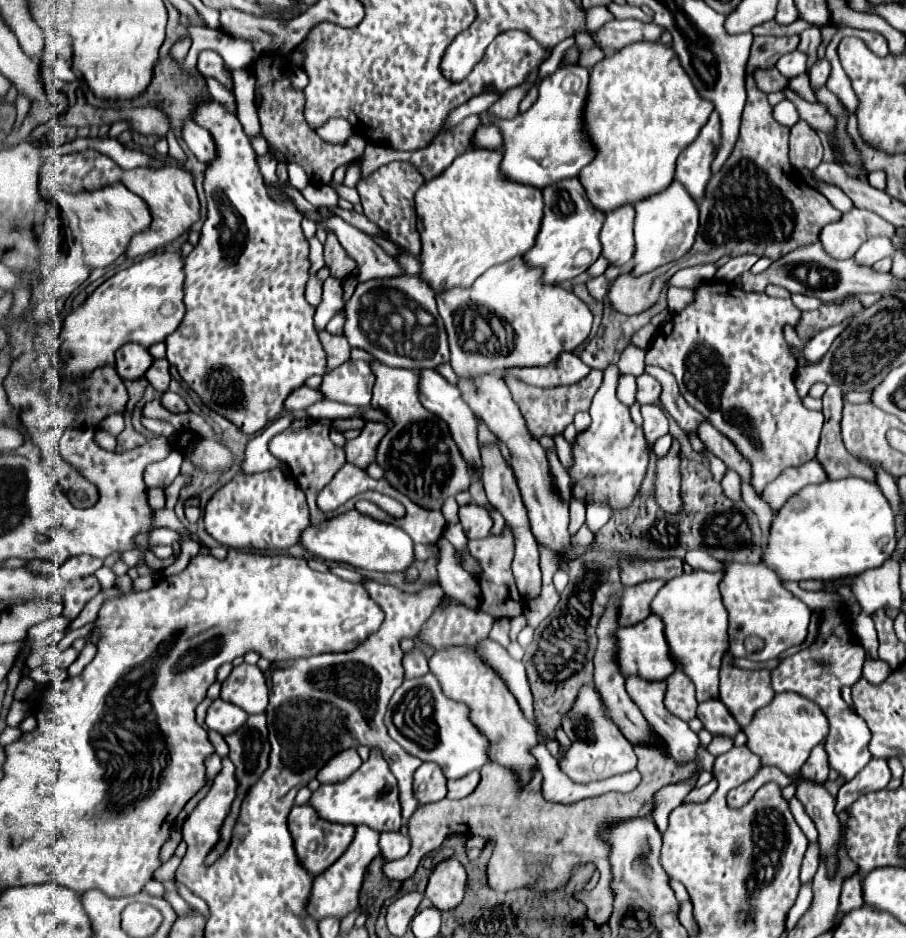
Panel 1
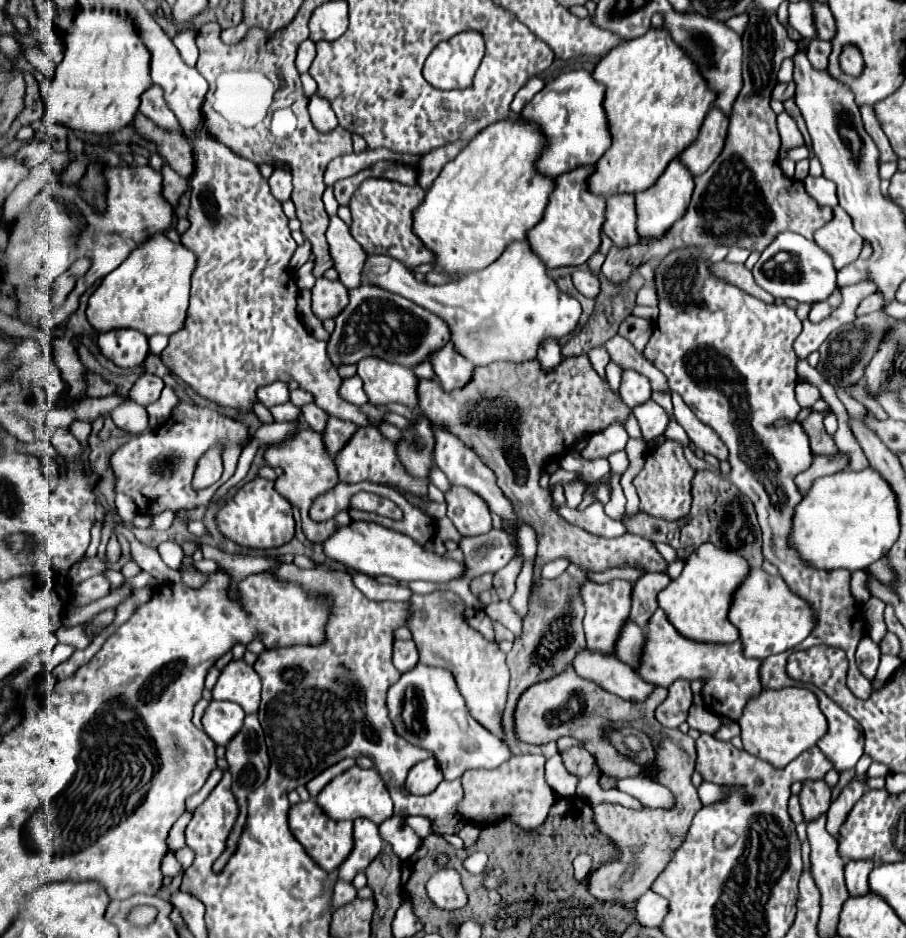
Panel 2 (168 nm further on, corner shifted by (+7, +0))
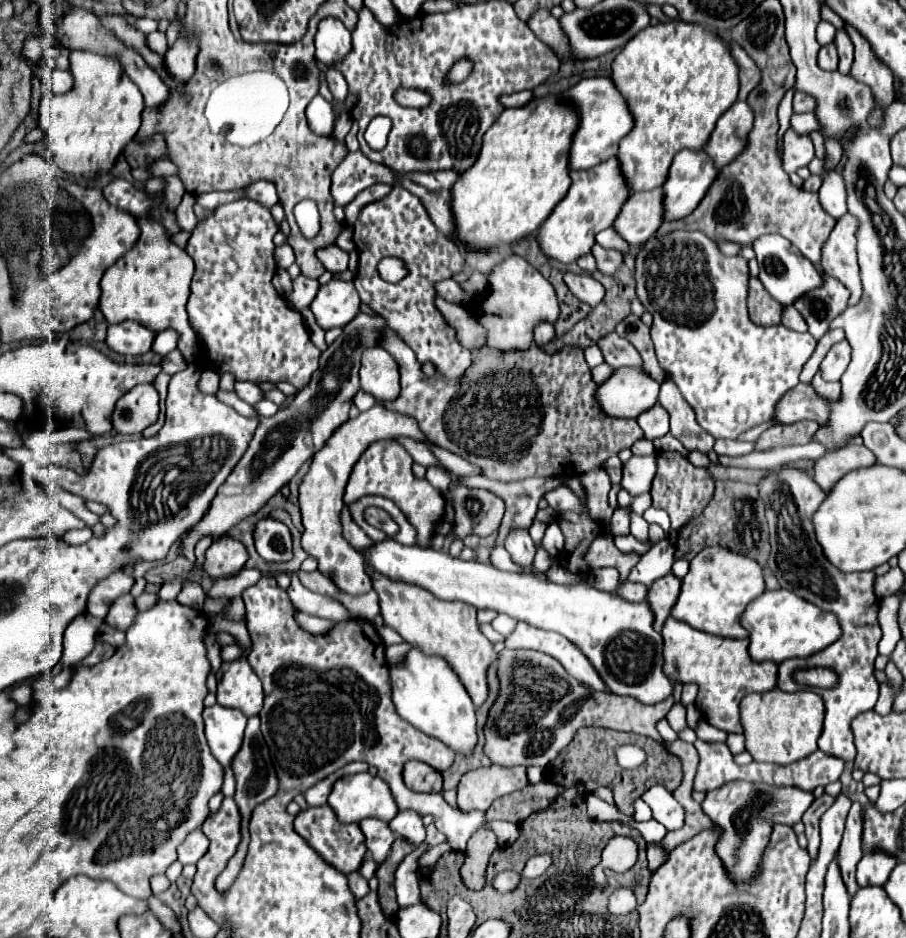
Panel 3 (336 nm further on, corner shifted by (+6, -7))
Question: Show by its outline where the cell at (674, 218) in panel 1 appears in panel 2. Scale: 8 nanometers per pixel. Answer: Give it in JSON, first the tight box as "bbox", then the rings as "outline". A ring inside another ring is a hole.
{"bbox":[636,158,694,238],"outline":[[[674,158],[666,172],[658,178],[658,184],[654,188],[648,188],[646,192],[636,194],[636,210],[638,210],[638,234],[642,238],[658,238],[662,236],[676,220],[680,220],[690,204],[690,196],[694,190],[694,176],[688,172],[684,164],[680,164],[680,158]]]}

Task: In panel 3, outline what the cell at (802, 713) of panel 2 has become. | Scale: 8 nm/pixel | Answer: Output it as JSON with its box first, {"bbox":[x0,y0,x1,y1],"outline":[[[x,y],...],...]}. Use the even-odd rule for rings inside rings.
{"bbox":[741,689,823,765],"outline":[[[771,689],[769,693],[751,693],[741,701],[741,725],[745,735],[745,749],[755,761],[789,765],[817,749],[817,739],[823,731],[823,699],[801,689],[795,693],[785,693],[781,689]]]}

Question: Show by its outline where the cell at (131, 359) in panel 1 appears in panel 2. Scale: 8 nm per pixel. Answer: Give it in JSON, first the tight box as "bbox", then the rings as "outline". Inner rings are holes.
{"bbox":[98,328,148,366],"outline":[[[118,328],[102,332],[98,336],[98,346],[106,358],[116,366],[138,366],[148,354],[148,338],[132,328]]]}

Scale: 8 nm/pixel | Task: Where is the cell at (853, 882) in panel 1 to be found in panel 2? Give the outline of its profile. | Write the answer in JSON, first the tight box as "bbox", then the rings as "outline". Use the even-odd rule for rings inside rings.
{"bbox":[846,860,874,896],"outline":[[[852,860],[846,864],[846,886],[850,896],[864,896],[870,892],[868,874],[874,868],[870,860]]]}

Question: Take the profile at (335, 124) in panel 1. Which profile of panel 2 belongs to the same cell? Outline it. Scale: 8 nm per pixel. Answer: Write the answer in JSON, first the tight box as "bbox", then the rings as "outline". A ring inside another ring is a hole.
{"bbox":[308,94,338,132],"outline":[[[318,94],[310,96],[308,112],[310,112],[312,124],[314,124],[314,128],[318,128],[318,132],[330,132],[338,126],[338,118],[336,118],[330,102]]]}

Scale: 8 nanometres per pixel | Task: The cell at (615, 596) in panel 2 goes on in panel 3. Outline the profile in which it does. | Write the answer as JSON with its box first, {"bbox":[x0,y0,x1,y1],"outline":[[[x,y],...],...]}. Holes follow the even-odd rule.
{"bbox":[613,581,647,603],"outline":[[[625,581],[625,583],[621,583],[613,593],[619,595],[621,599],[625,599],[625,601],[637,603],[637,601],[645,599],[645,595],[647,595],[647,587],[641,585],[641,583],[629,583],[629,581]]]}

